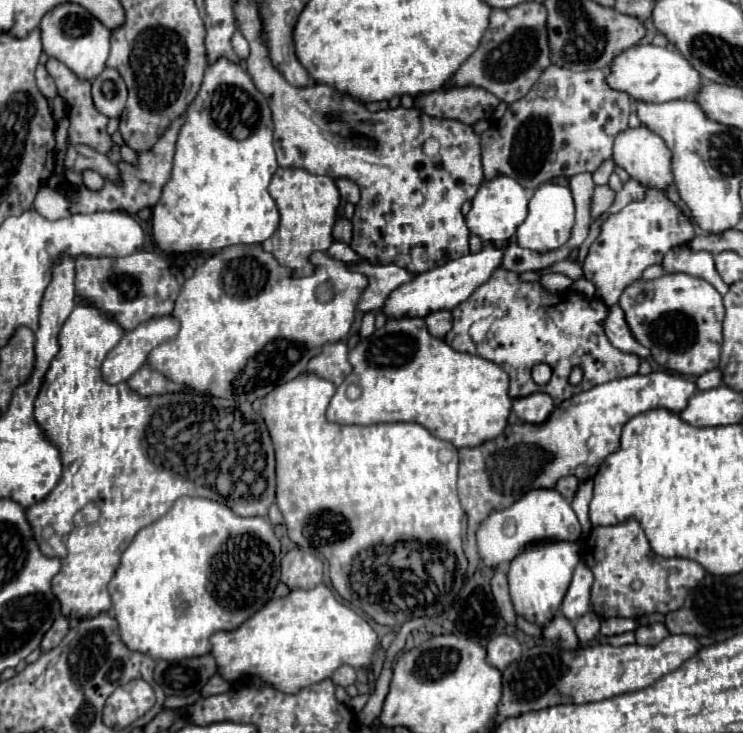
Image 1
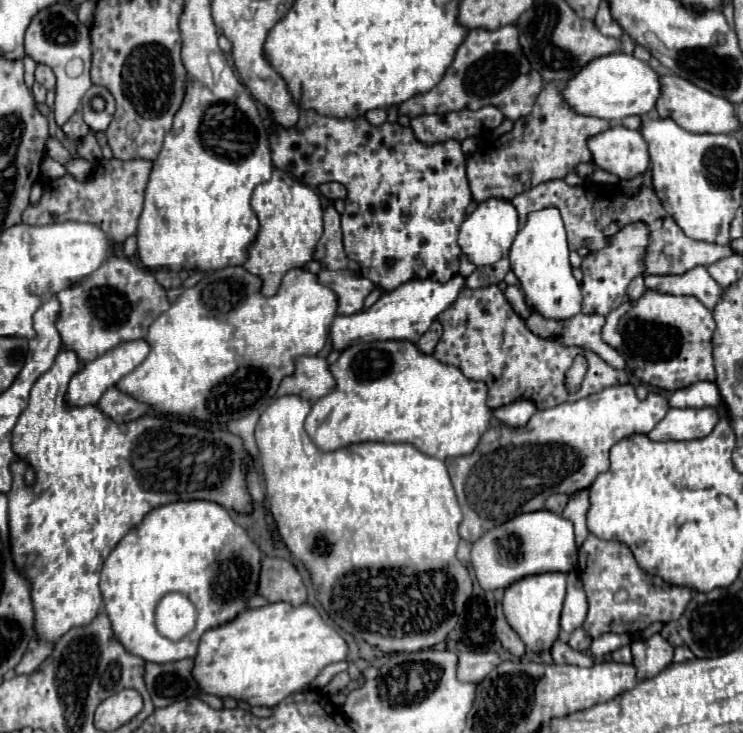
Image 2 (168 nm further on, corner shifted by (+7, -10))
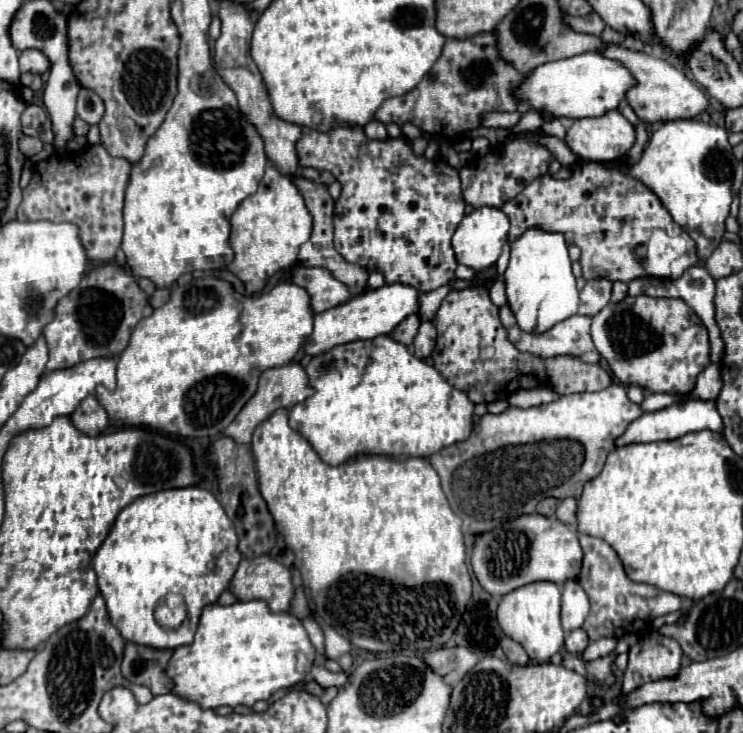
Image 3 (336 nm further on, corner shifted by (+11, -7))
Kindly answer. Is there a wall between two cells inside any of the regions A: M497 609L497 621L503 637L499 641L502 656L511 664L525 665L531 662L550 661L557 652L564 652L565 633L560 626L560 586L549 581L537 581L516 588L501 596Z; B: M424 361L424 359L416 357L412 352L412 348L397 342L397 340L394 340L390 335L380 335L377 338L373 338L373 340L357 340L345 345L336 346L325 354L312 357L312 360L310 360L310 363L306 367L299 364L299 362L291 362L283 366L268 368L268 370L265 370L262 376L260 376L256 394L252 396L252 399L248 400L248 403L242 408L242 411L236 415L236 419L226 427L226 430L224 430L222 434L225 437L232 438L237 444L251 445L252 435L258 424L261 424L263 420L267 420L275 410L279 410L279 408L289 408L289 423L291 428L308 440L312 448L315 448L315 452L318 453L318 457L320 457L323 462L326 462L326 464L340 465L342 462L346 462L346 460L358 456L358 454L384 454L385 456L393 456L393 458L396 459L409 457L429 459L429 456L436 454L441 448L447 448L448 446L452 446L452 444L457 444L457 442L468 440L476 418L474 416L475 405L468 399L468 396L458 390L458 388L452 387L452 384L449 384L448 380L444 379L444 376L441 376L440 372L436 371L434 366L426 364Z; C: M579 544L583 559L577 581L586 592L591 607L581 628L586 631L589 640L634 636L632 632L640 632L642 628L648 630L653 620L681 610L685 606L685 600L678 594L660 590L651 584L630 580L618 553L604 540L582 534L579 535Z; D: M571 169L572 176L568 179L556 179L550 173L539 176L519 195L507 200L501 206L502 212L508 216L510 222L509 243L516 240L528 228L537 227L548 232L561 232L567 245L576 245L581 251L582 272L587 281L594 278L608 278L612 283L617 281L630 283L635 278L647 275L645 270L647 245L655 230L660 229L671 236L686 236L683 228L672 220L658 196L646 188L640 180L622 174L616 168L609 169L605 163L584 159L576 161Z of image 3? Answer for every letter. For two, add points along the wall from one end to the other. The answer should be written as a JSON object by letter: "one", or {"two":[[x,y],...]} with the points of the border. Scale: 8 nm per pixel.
{"A":{"two":[[503,635],[508,635],[517,641],[532,661]]},"B":{"two":[[305,367],[304,370],[307,374],[312,394],[295,403],[290,409]]},"C":"one","D":"one"}

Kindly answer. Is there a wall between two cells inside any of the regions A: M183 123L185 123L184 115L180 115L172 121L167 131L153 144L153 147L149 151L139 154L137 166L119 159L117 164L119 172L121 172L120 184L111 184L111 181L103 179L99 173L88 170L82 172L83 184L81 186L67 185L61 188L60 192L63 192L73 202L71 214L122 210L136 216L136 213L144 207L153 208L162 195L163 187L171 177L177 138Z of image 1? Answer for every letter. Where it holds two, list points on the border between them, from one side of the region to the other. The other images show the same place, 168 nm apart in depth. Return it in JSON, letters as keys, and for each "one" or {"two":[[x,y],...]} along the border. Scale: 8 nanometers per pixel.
{"A":{"two":[[105,179],[104,185],[99,190],[91,190],[83,184]]}}

